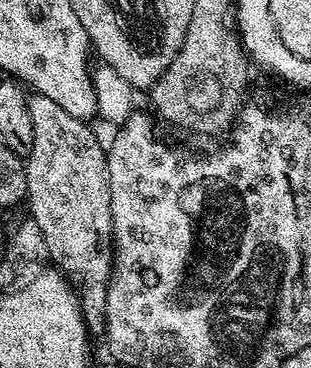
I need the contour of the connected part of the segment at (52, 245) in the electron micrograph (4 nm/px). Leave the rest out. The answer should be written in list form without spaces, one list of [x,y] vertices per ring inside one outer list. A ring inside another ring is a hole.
[[[36,93],[29,95],[31,125],[35,129],[35,141],[24,160],[27,177],[27,204],[31,220],[42,230],[47,243],[49,258],[56,270],[71,277],[81,301],[81,313],[90,332],[101,333],[105,329],[105,306],[109,276],[113,274],[113,222],[111,221],[111,181],[106,148],[101,147],[90,124],[71,117],[63,105],[55,105],[51,97]]]

